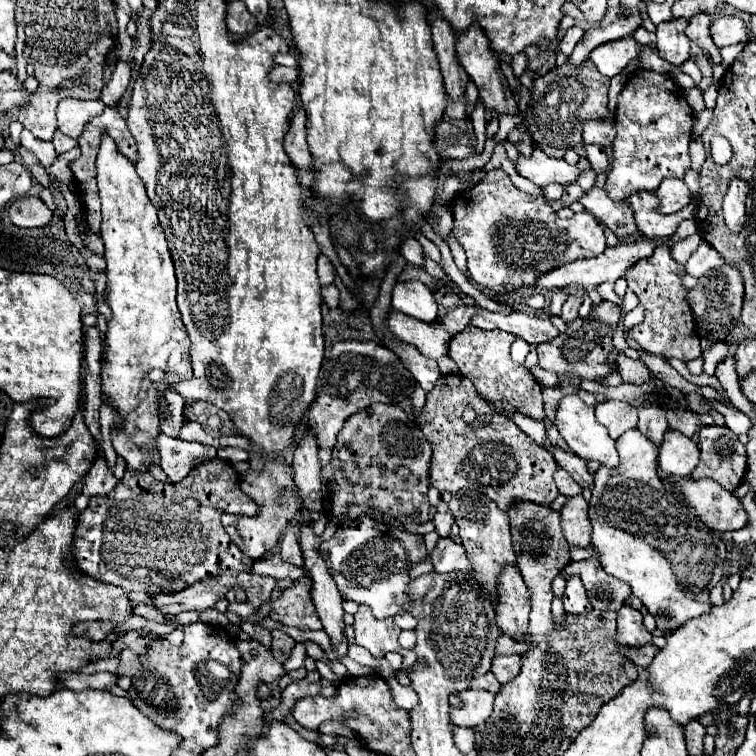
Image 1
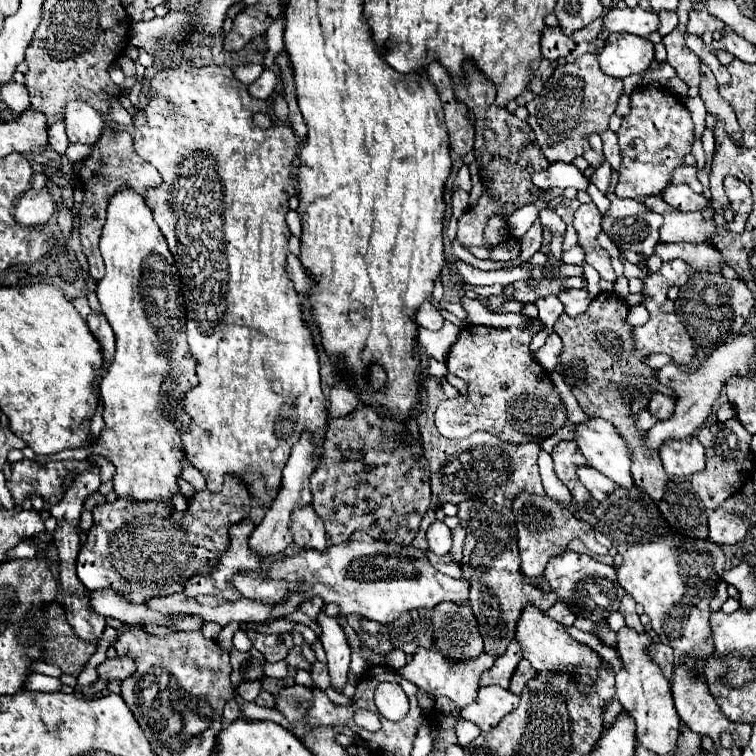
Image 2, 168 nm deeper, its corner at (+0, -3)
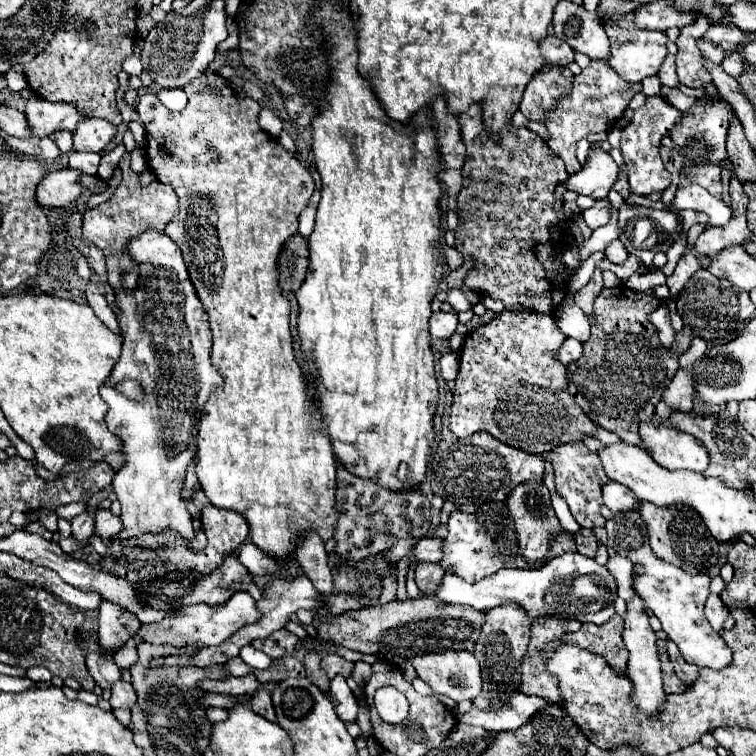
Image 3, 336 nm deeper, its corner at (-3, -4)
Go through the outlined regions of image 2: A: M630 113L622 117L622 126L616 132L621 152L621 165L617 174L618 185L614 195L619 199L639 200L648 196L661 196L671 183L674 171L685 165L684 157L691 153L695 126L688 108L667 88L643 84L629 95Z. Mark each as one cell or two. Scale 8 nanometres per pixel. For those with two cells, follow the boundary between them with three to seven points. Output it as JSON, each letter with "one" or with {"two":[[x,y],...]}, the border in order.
{"A":"one"}

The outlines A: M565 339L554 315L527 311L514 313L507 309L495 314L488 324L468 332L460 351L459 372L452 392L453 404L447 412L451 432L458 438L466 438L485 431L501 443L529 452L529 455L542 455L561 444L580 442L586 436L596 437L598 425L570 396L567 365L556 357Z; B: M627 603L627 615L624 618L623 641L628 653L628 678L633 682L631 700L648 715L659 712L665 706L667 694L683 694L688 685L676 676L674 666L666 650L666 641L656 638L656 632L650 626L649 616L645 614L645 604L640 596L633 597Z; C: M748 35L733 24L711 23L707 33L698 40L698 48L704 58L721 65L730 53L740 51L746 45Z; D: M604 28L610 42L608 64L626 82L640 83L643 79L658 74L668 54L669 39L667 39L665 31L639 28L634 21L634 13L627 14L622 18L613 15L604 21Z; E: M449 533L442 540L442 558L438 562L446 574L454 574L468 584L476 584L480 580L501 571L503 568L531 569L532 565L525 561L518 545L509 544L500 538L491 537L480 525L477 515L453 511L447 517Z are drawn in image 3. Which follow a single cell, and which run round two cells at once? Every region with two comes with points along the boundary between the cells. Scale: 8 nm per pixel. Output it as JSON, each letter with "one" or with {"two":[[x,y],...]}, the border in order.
{"A":"one","B":{"two":[[657,639],[655,648],[660,664],[662,689],[667,693]]},"C":"one","D":"one","E":"one"}

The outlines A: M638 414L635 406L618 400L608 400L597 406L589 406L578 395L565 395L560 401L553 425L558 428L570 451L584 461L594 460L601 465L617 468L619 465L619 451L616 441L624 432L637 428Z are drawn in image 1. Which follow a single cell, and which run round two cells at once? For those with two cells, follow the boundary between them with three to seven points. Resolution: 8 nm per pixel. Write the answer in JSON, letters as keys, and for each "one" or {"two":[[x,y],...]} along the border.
{"A":{"two":[[595,406],[595,417],[614,441]]}}

